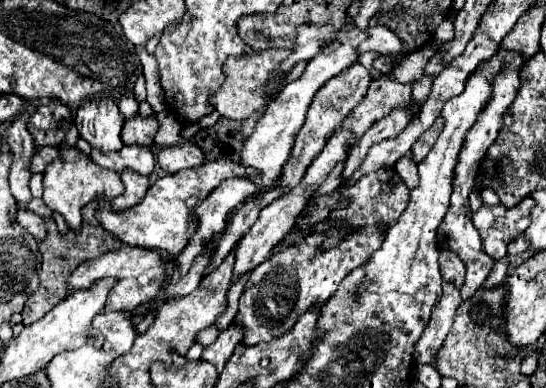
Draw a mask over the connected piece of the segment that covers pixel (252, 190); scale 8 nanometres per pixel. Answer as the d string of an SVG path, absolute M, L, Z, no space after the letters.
M230 178L230 180L222 182L210 194L210 198L206 198L202 204L198 204L198 208L196 208L198 232L192 236L192 240L188 242L188 246L184 248L184 252L180 252L178 256L172 258L174 264L180 266L182 274L188 272L188 268L192 266L194 256L202 250L202 246L206 242L210 242L210 238L216 232L224 230L226 216L234 208L238 208L246 198L252 198L256 192L258 192L258 186L254 186L250 180Z

